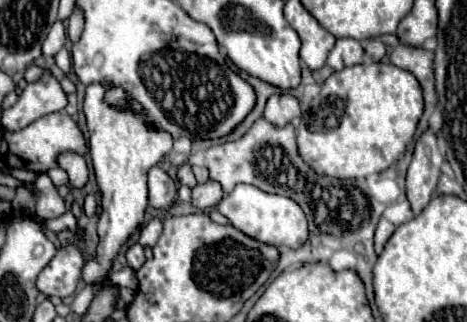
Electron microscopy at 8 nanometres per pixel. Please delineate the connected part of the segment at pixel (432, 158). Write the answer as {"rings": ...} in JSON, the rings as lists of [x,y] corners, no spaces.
{"rings":[[[427,129],[417,137],[413,159],[407,171],[407,199],[415,215],[429,203],[439,181],[441,163],[443,155],[437,145],[437,135]]]}

